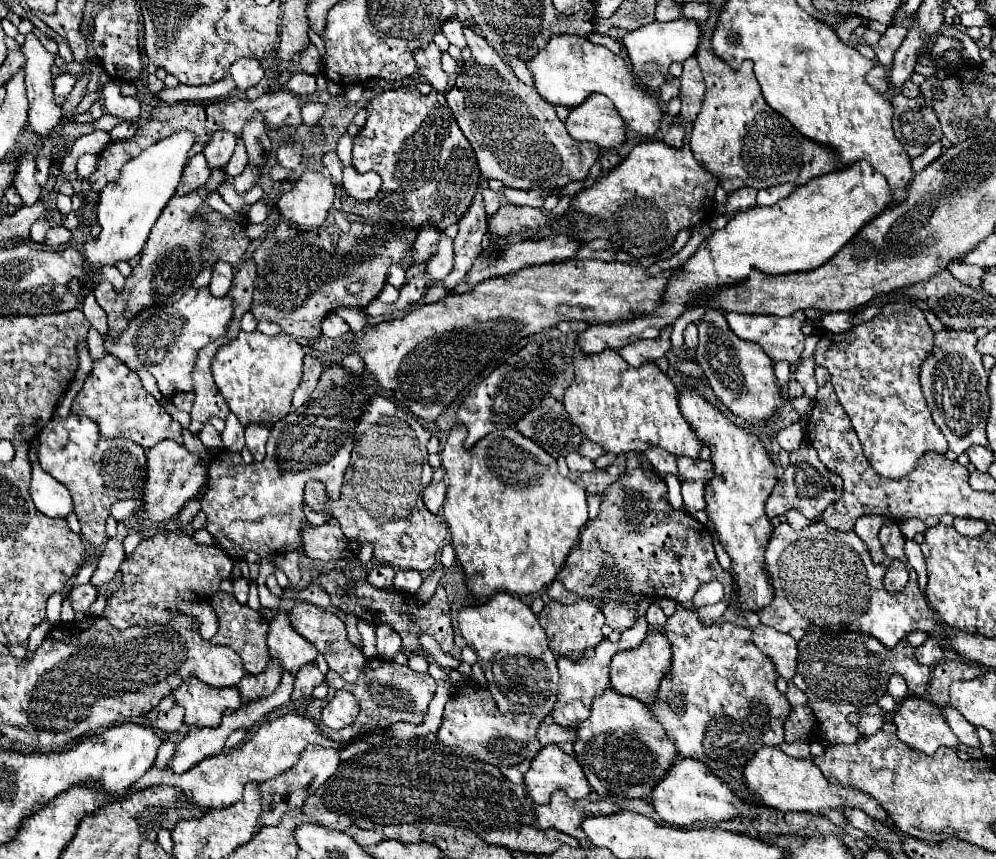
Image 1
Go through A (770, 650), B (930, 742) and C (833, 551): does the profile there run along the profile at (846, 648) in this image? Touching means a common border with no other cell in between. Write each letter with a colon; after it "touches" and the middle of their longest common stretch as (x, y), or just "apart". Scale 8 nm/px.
A: touches (796, 661)
B: touches (917, 695)
C: touches (861, 632)

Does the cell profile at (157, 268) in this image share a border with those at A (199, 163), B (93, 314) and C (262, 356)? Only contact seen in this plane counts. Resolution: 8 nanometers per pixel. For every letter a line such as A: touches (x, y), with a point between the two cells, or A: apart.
A: touches (196, 188)
B: touches (102, 309)
C: apart

